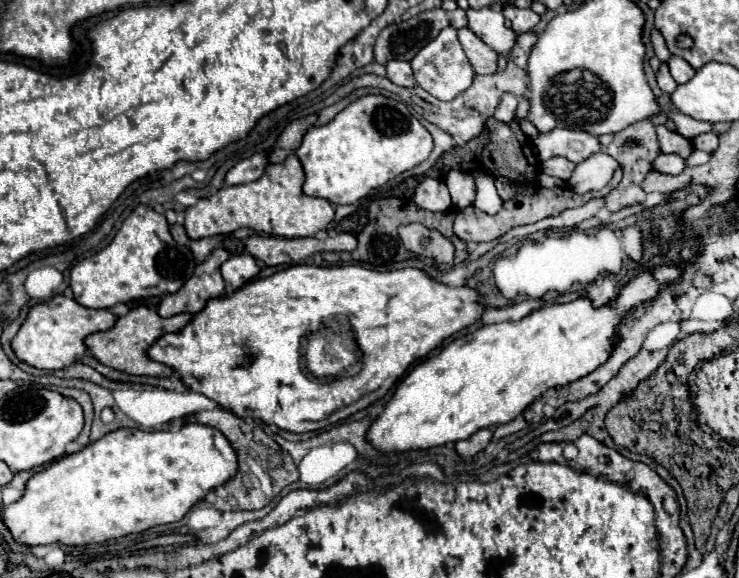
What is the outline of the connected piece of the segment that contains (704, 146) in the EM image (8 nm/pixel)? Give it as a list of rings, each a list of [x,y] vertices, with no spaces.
[[[702,133],[702,135],[694,137],[694,147],[702,149],[702,151],[708,151],[708,153],[714,153],[718,149],[718,135]]]

